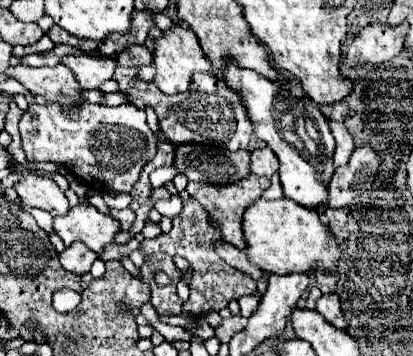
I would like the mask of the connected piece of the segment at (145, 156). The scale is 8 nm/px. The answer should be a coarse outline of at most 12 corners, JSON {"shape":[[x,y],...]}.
{"shape":[[31,105],[29,161],[131,191],[159,137],[145,111]]}

